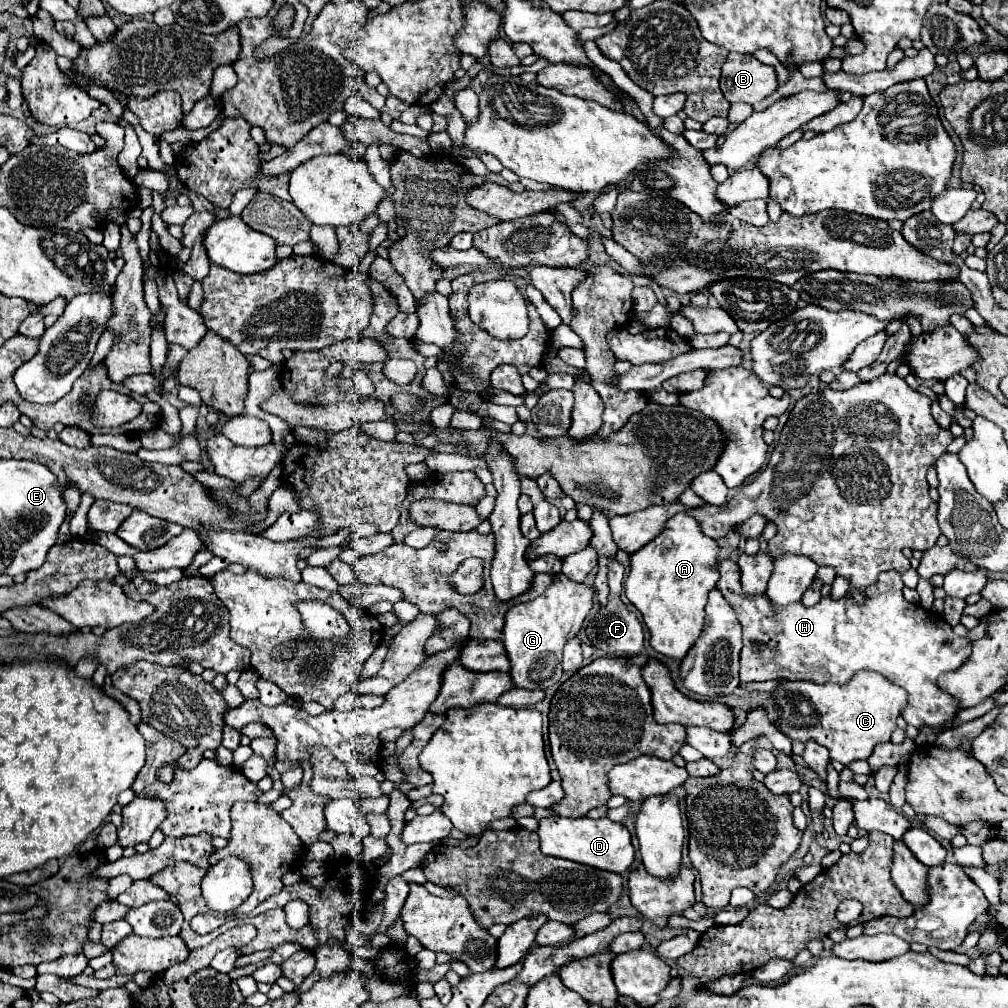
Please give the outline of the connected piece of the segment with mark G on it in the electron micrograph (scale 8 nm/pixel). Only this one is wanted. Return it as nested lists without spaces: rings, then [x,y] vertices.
[[[564,573],[552,575],[550,587],[528,603],[514,605],[506,611],[504,623],[504,647],[512,663],[512,681],[522,689],[548,689],[562,677],[562,649],[576,637],[594,603],[594,587],[576,583]]]

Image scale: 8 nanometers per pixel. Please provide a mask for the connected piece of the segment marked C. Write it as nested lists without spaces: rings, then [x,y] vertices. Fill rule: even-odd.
[[[858,671],[854,677],[844,683],[814,683],[814,681],[782,681],[774,689],[774,709],[778,711],[776,725],[790,741],[810,741],[814,739],[818,745],[830,751],[830,757],[840,761],[842,765],[850,765],[856,759],[868,759],[874,745],[888,743],[892,731],[896,729],[896,717],[900,709],[906,705],[906,693],[898,685],[892,685],[880,673],[874,671]]]

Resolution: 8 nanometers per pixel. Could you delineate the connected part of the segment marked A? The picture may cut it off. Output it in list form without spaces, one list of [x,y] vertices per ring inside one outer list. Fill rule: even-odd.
[[[680,513],[668,521],[660,537],[644,545],[644,549],[636,551],[630,559],[630,575],[624,581],[624,593],[642,613],[650,631],[652,649],[674,661],[682,661],[704,627],[708,593],[718,581],[718,543],[704,537],[692,517]]]

